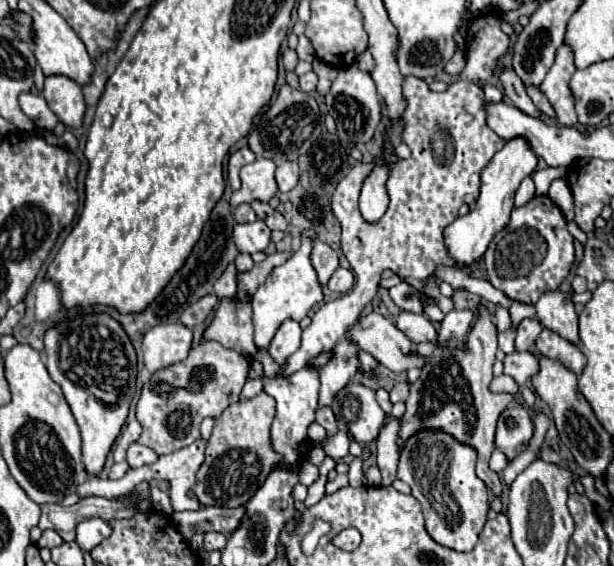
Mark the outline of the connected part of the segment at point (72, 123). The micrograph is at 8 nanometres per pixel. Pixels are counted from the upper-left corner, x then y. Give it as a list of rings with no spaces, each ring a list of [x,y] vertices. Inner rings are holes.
[[[48,75],[42,89],[48,107],[66,127],[80,127],[86,111],[82,89],[76,81],[64,75]]]

